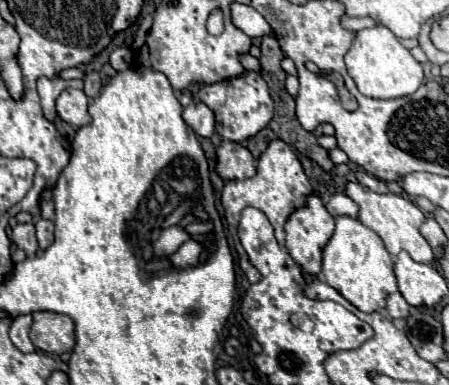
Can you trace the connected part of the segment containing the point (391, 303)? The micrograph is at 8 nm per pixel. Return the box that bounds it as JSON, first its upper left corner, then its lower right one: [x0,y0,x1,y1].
[386,292,410,318]

